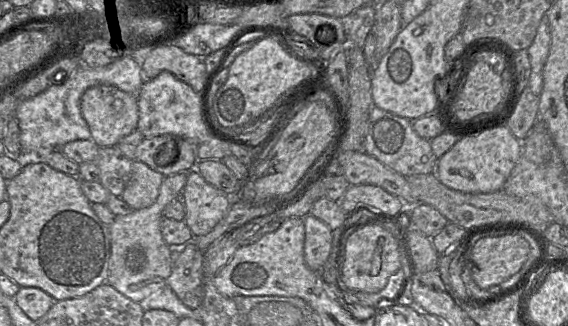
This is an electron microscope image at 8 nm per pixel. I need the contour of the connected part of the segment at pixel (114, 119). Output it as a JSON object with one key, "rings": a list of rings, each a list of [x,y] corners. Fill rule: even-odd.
{"rings":[[[111,85],[92,86],[81,98],[81,113],[88,125],[91,139],[99,147],[116,146],[123,137],[137,128],[139,119],[137,95]]]}

